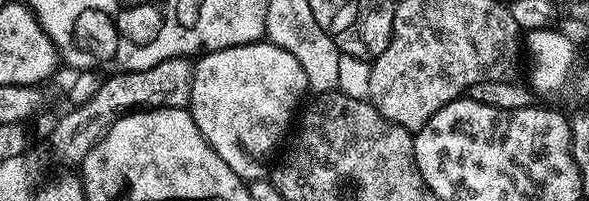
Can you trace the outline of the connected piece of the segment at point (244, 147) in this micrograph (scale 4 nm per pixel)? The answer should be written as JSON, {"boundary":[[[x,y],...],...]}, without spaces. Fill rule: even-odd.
{"boundary":[[[269,42],[241,44],[235,48],[199,55],[193,61],[188,111],[212,150],[216,150],[216,154],[228,162],[228,166],[241,180],[249,182],[267,175],[266,159],[275,155],[274,147],[283,143],[282,135],[286,131],[291,131],[292,121],[303,103],[302,95],[307,95],[307,92],[304,70],[288,50]]]}

